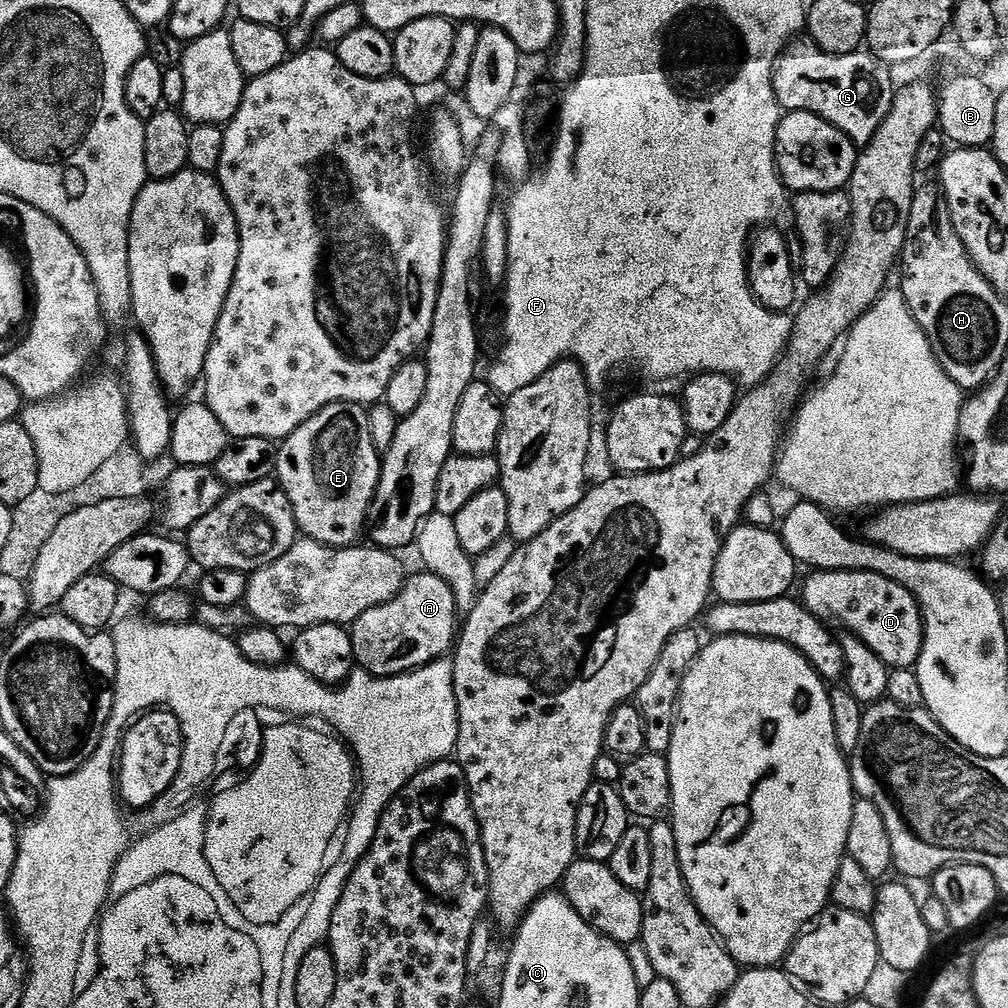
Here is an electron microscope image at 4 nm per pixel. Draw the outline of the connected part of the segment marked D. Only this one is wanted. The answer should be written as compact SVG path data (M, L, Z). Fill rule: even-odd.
M817 572L804 584L802 603L819 620L841 620L851 635L858 637L882 662L893 668L915 669L924 645L924 618L910 590L873 572Z

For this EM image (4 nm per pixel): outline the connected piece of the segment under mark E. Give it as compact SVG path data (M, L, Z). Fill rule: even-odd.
M331 404L326 406L321 412L315 412L310 419L302 422L298 430L294 430L290 435L285 436L282 443L276 450L276 474L275 479L280 485L280 489L288 495L288 501L292 507L292 513L296 519L296 527L307 539L317 540L319 544L325 544L328 548L350 548L357 543L360 535L365 535L366 525L370 520L372 511L372 499L376 497L376 487L380 481L380 466L382 463L381 453L375 448L374 438L371 436L371 422L369 413L359 404Z

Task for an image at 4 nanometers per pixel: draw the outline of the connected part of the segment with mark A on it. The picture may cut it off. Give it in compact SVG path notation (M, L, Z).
M420 570L417 576L409 575L404 587L393 600L366 610L351 624L352 655L355 663L372 676L400 676L403 672L422 668L434 660L447 657L458 640L456 596L452 591L453 585L427 570Z

